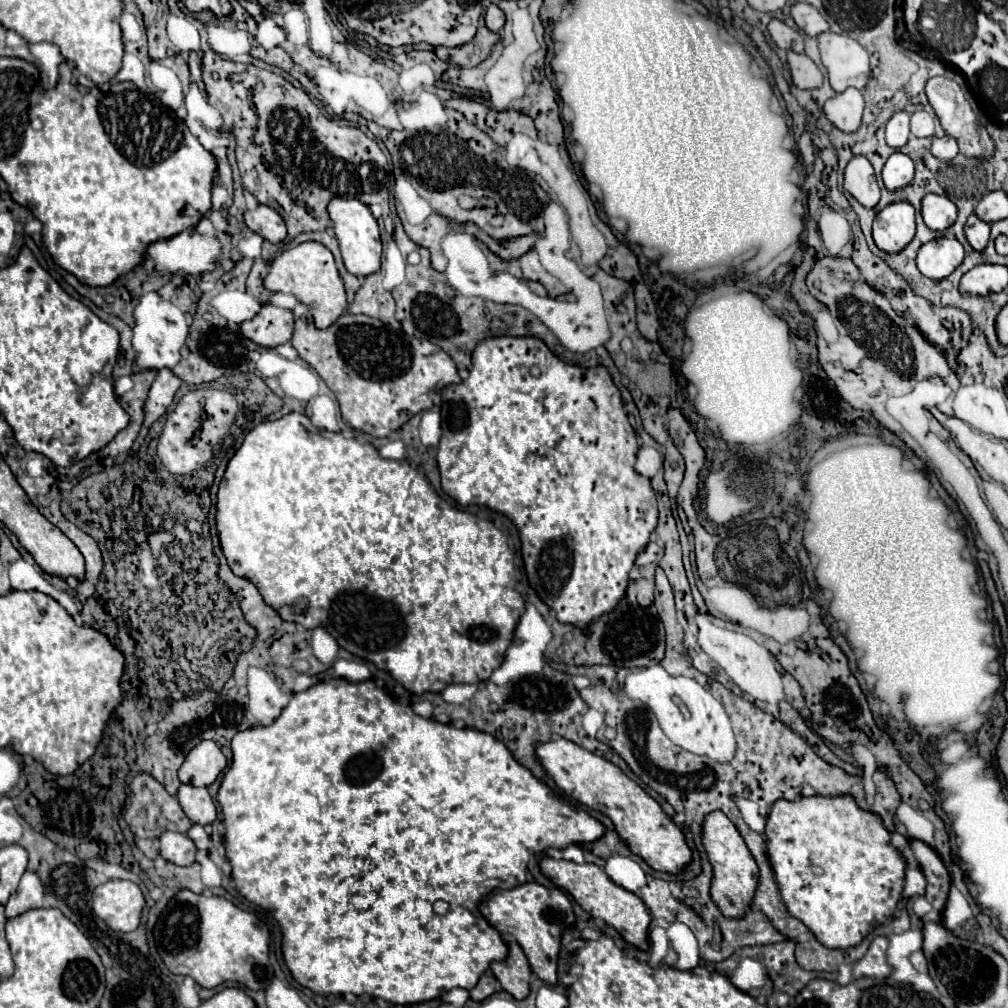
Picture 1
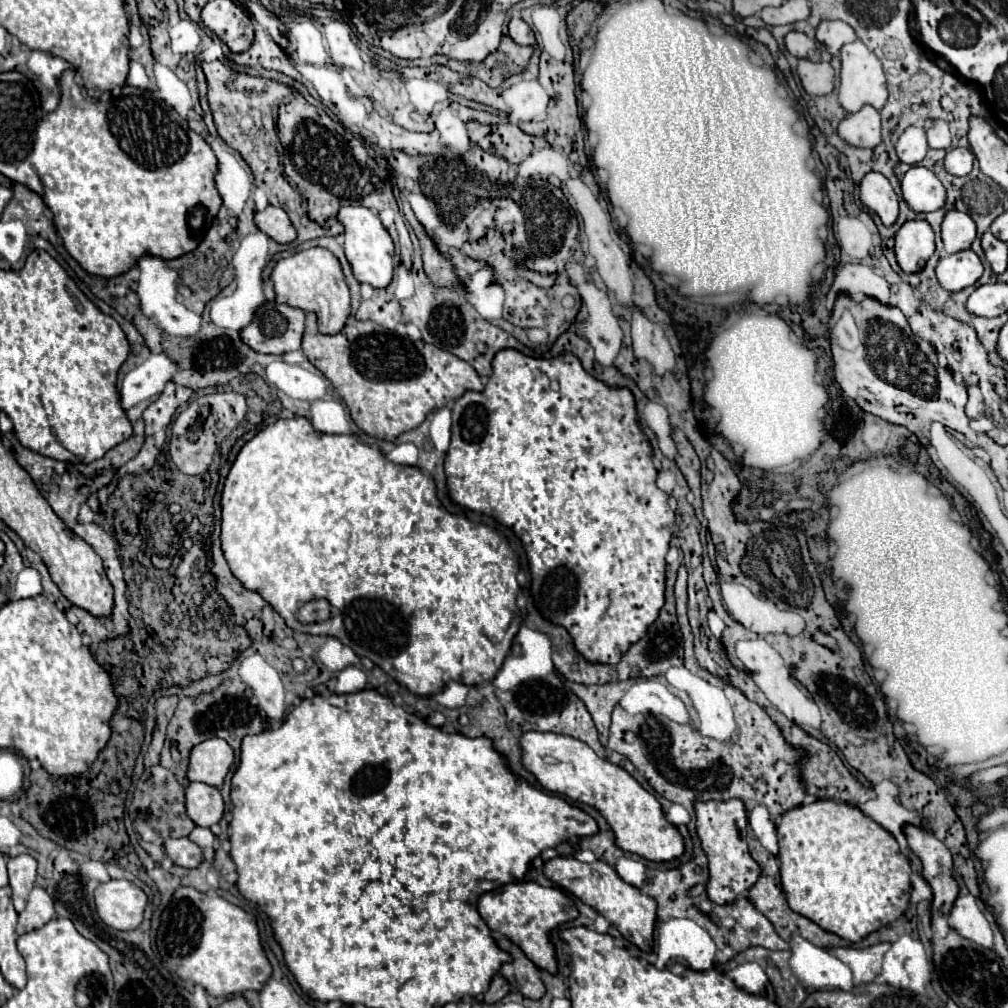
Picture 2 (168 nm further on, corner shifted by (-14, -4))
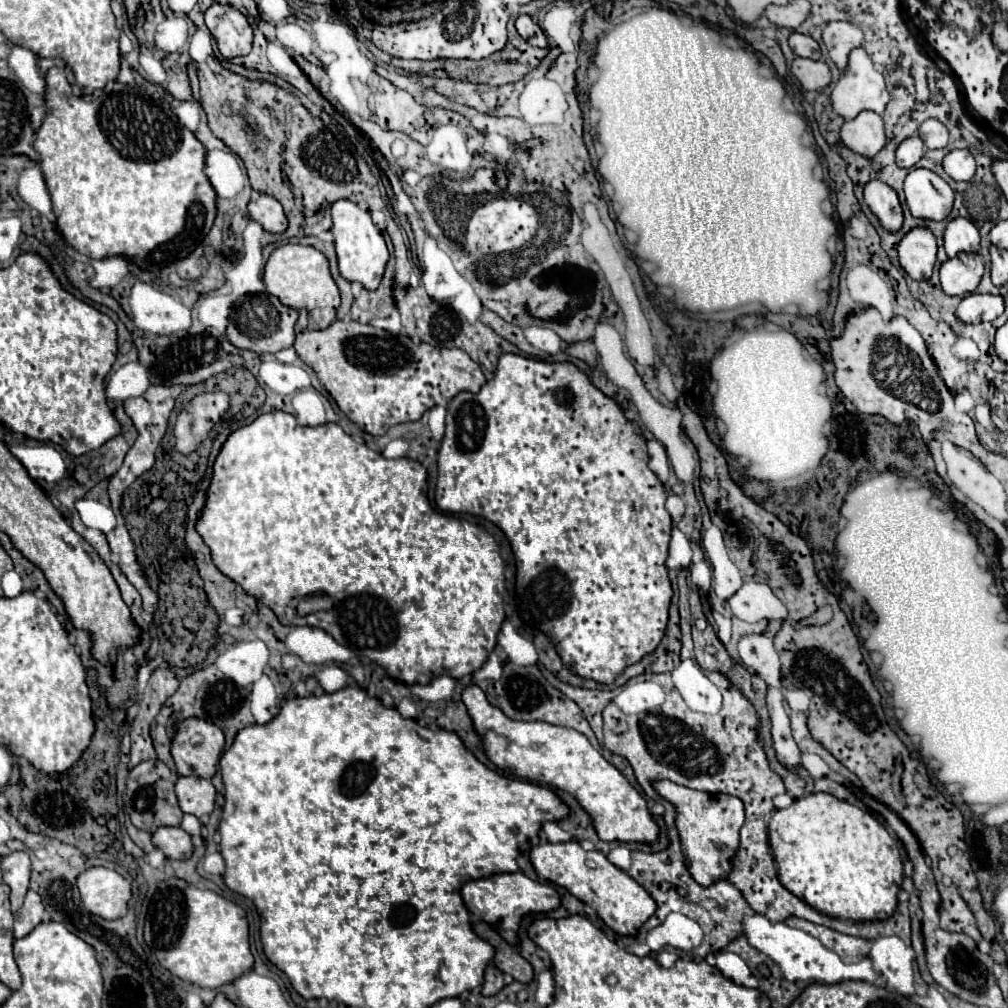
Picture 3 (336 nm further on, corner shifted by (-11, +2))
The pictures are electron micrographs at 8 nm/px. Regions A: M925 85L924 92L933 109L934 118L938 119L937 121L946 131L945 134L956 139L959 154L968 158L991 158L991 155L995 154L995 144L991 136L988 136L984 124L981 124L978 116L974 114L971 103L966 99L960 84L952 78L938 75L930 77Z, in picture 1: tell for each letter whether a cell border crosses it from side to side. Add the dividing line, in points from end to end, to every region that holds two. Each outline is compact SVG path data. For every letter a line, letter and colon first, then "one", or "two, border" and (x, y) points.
A: one

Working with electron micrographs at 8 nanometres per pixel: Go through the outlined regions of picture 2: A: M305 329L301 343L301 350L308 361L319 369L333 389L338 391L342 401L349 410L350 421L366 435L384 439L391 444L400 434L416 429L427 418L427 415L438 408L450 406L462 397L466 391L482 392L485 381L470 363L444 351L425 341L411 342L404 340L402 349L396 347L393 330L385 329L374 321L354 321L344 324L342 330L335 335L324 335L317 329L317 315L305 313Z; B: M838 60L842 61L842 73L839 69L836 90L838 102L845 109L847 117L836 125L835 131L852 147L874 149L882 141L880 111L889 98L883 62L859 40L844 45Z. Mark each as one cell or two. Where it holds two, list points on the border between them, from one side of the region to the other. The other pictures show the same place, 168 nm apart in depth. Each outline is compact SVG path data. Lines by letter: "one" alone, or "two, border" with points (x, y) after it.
A: one
B: two, border (879, 112), (870, 104), (866, 104), (857, 111), (847, 114)

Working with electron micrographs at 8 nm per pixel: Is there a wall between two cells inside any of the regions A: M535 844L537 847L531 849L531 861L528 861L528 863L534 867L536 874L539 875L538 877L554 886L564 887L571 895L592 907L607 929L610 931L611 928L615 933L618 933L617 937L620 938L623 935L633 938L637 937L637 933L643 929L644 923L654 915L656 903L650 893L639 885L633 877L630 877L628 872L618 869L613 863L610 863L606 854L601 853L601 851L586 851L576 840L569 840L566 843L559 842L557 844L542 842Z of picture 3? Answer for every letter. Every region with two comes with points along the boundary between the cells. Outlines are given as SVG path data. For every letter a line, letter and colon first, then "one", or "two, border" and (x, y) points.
A: one

